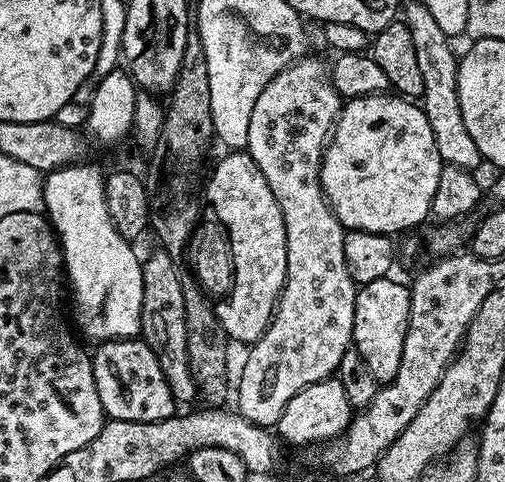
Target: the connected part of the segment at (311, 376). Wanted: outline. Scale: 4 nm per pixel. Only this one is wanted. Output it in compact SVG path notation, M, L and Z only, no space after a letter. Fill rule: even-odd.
M307 54L300 60L288 65L256 98L256 107L252 110L252 119L248 126L248 142L245 151L260 166L260 174L264 174L272 194L276 194L276 202L280 206L280 214L284 218L286 231L286 281L282 287L282 295L278 297L278 307L274 309L274 317L264 330L259 340L254 341L246 361L242 364L242 377L238 380L238 404L236 411L248 422L261 428L273 429L278 423L280 414L284 414L284 406L292 402L292 398L308 386L321 380L329 380L337 373L340 358L351 351L354 338L354 298L356 285L348 274L348 266L344 262L344 238L346 232L342 224L331 210L326 195L322 193L322 155L338 113L342 111L344 100L339 95L331 80L331 69L314 54Z

